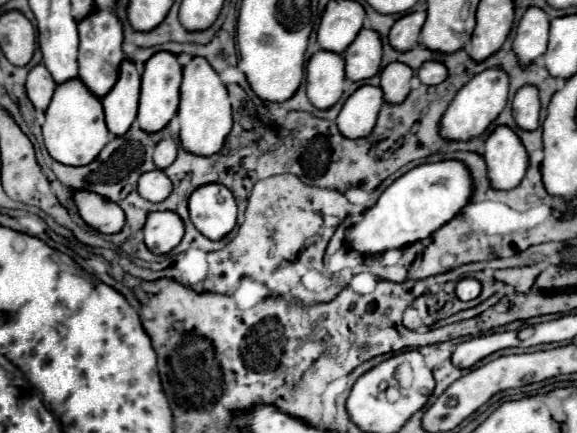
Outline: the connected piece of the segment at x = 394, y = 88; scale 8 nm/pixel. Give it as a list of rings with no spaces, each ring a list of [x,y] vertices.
[[[389,63],[381,71],[381,89],[387,103],[401,103],[411,91],[413,69],[405,63]]]

